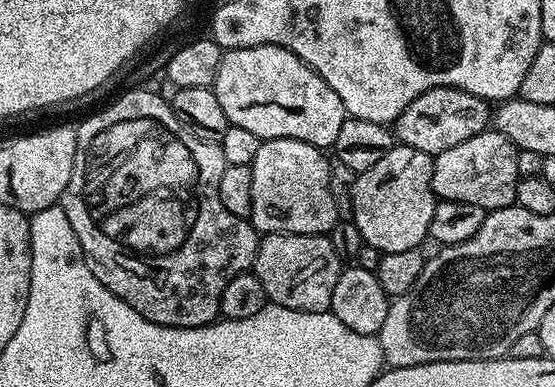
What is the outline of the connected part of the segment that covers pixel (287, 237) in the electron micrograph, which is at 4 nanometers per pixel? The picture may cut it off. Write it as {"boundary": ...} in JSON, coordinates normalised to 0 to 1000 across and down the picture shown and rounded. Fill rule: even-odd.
{"boundary":[[[483,599],[467,623],[456,700],[477,739],[477,760],[490,786],[505,786],[544,806],[586,806],[596,793],[600,739],[614,700],[611,651],[595,607],[521,605]]]}

